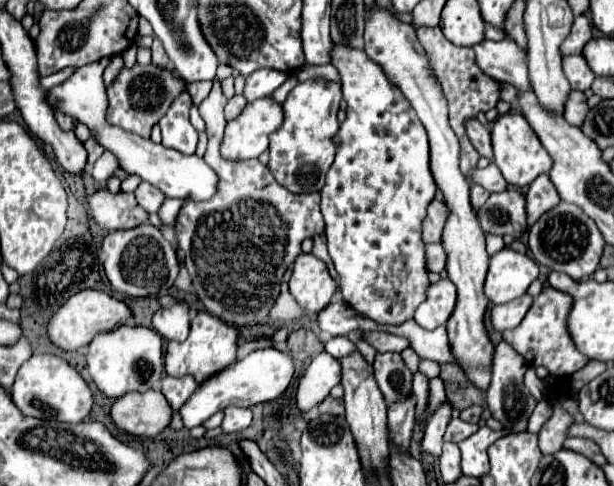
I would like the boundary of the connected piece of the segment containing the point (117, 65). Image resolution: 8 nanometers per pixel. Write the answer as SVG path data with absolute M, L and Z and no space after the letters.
M116 55L111 60L109 66L105 68L103 72L103 80L104 84L107 87L113 80L115 79L115 76L119 74L121 68L124 66L124 62L121 55Z

